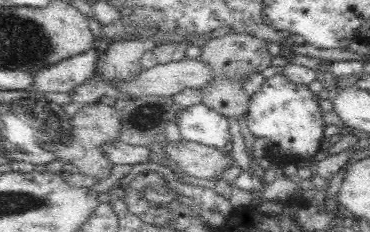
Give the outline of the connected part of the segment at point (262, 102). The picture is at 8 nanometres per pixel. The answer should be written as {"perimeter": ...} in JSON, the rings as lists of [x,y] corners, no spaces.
{"perimeter":[[[278,69],[276,75],[271,78],[264,79],[264,83],[261,88],[250,96],[249,108],[247,112],[248,119],[248,132],[254,138],[266,138],[267,145],[264,150],[265,156],[270,158],[271,164],[290,164],[291,162],[297,163],[301,160],[309,160],[313,158],[318,151],[324,147],[324,143],[321,140],[323,136],[323,111],[319,109],[319,105],[315,101],[319,96],[312,94],[310,90],[306,88],[306,85],[296,85],[289,80],[285,79]]]}

